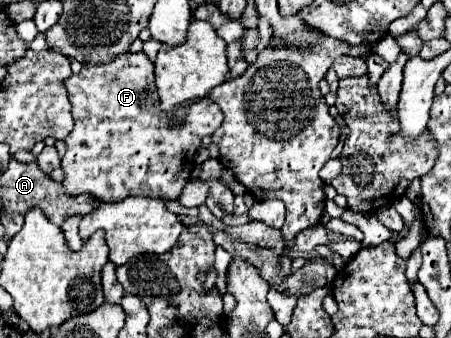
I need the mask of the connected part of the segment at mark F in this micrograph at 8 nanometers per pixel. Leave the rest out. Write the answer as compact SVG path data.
M142 50L124 52L108 64L82 66L82 70L78 74L72 74L64 84L72 102L74 118L74 130L66 138L68 150L62 158L62 184L66 192L74 196L86 192L100 202L118 202L128 196L176 200L190 178L190 172L194 168L194 154L200 148L206 128L202 126L204 118L200 118L200 132L188 132L188 128L194 130L194 126L182 126L180 130L168 128L168 116L164 116L164 112L160 110L158 92L154 86L152 60Z

